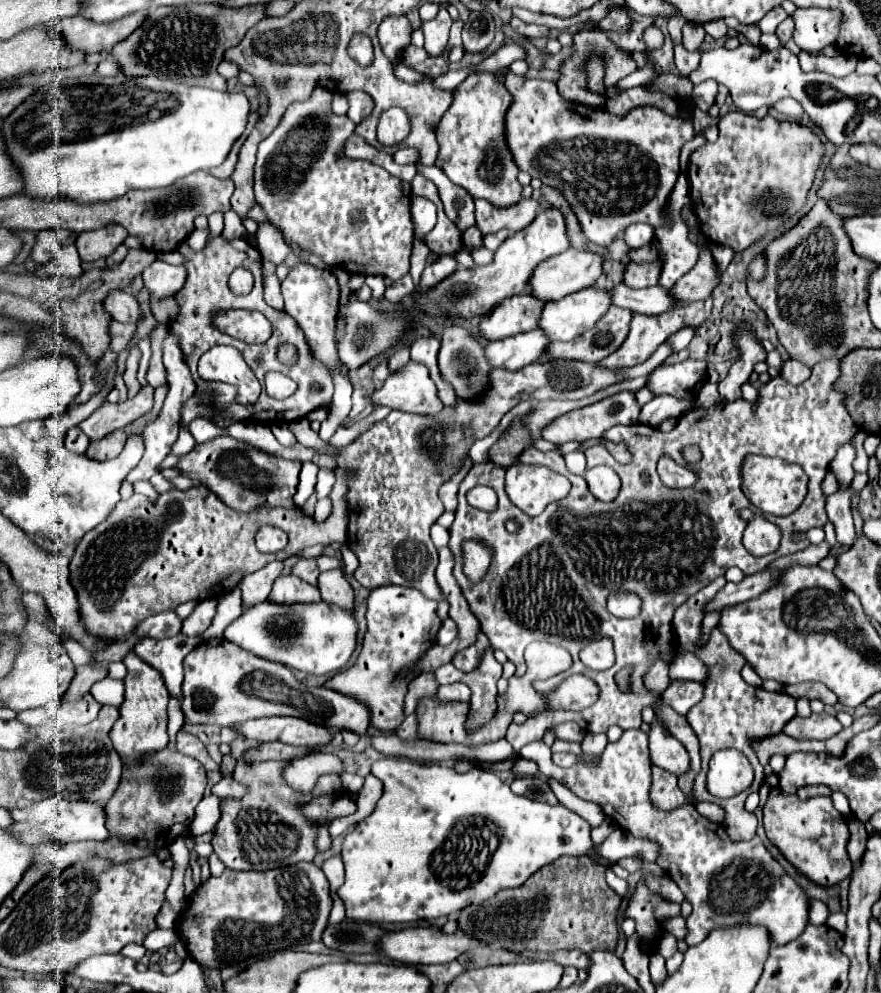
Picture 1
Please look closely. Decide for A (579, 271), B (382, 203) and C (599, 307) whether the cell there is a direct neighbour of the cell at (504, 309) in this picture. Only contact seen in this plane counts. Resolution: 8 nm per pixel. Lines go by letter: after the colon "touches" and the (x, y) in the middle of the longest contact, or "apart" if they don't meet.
A: touches (535, 296)
B: apart
C: touches (541, 313)

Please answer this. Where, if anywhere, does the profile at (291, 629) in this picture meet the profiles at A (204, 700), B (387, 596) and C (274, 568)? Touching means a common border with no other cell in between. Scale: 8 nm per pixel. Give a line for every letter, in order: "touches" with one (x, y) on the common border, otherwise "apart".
A: touches (256, 654)
B: touches (339, 670)
C: touches (256, 603)

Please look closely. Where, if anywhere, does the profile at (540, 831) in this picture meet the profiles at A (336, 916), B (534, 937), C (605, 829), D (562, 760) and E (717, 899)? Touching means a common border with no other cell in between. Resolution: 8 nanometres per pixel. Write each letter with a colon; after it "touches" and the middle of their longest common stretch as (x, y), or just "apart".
A: touches (343, 903)
B: touches (525, 880)
C: touches (603, 840)
D: apart
E: touches (641, 838)

